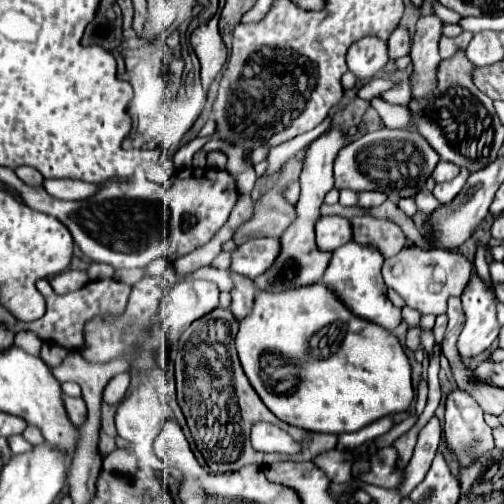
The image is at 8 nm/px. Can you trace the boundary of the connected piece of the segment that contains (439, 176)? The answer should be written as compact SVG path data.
M440 160L438 166L436 166L436 170L434 170L434 174L432 174L432 178L434 178L434 182L446 182L446 180L456 178L456 176L458 176L458 170L460 170L460 168L458 168L456 164Z

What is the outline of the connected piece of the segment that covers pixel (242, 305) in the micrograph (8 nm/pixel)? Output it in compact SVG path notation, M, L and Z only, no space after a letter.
M230 272L232 280L234 280L234 290L232 290L232 314L236 320L242 320L250 314L252 306L254 306L254 298L256 298L256 286L250 278L242 278L240 274Z

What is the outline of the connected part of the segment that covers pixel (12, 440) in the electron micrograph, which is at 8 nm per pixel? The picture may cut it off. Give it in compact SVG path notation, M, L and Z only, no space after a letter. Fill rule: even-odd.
M10 436L8 438L8 446L14 454L24 454L24 452L30 452L32 446L22 438L22 436Z

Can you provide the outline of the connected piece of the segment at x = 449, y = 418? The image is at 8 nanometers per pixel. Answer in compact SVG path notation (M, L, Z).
M458 388L446 396L444 434L460 466L470 464L478 454L494 448L492 428L484 422L480 404Z

